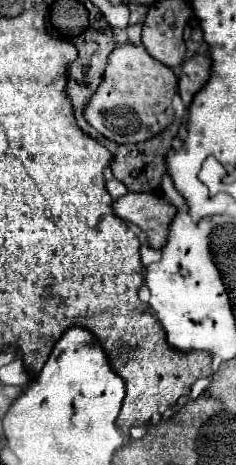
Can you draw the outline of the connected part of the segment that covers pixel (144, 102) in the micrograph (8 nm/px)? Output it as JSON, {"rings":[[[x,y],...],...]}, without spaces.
{"rings":[[[118,45],[108,59],[104,79],[86,105],[86,119],[104,137],[118,143],[140,143],[162,133],[174,121],[172,97],[178,89],[174,71],[148,55],[144,45]]]}

